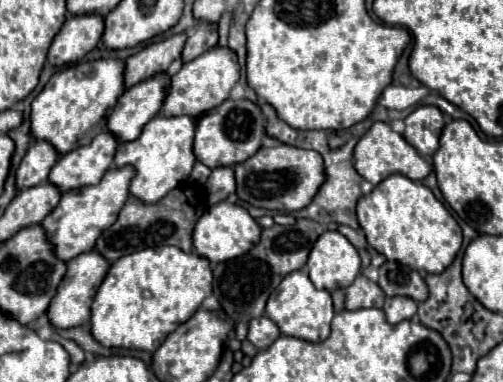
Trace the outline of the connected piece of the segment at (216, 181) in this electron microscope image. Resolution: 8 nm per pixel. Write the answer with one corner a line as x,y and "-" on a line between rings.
218,167
206,181
206,197
210,205
224,201
230,193
234,193
234,169
232,167

